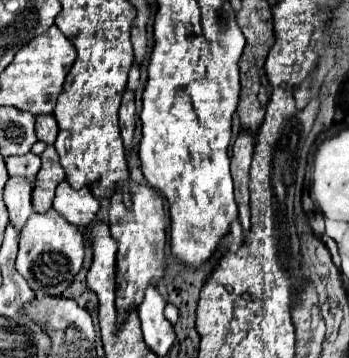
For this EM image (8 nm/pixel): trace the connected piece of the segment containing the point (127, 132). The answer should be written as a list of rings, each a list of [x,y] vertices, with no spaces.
[[[125,90],[123,102],[119,108],[119,126],[121,126],[123,146],[129,152],[133,148],[133,136],[135,136],[135,102],[133,102],[133,94],[129,90]]]

